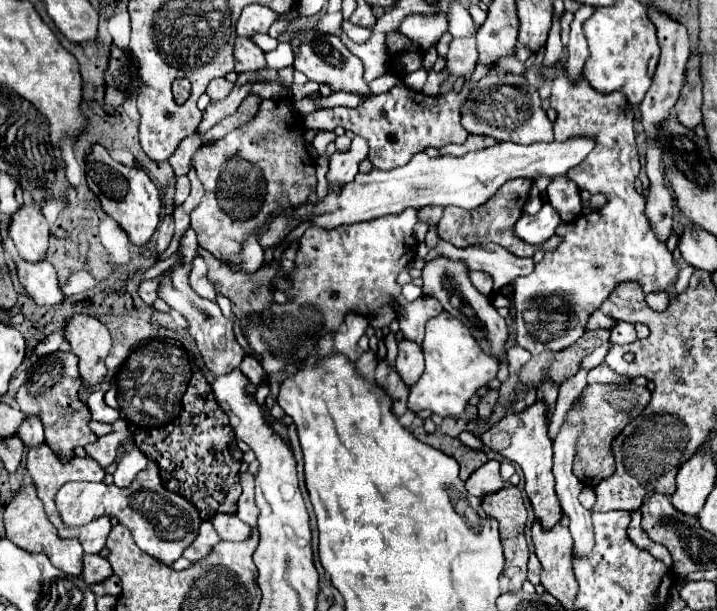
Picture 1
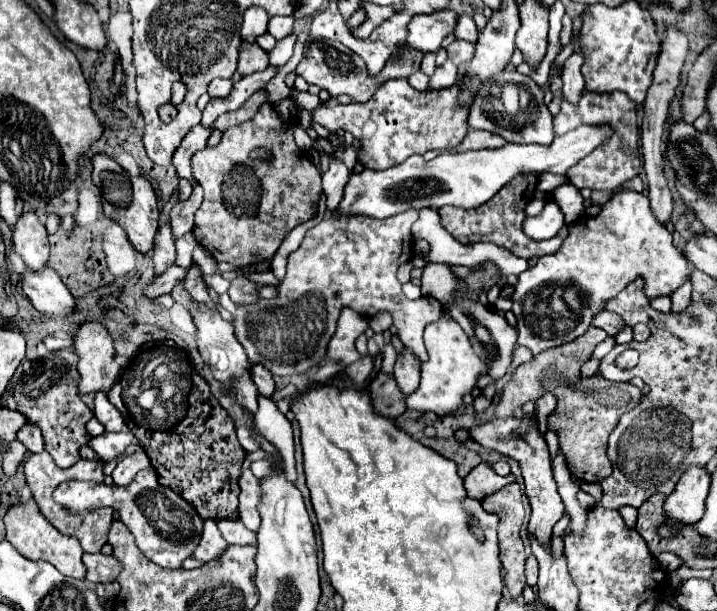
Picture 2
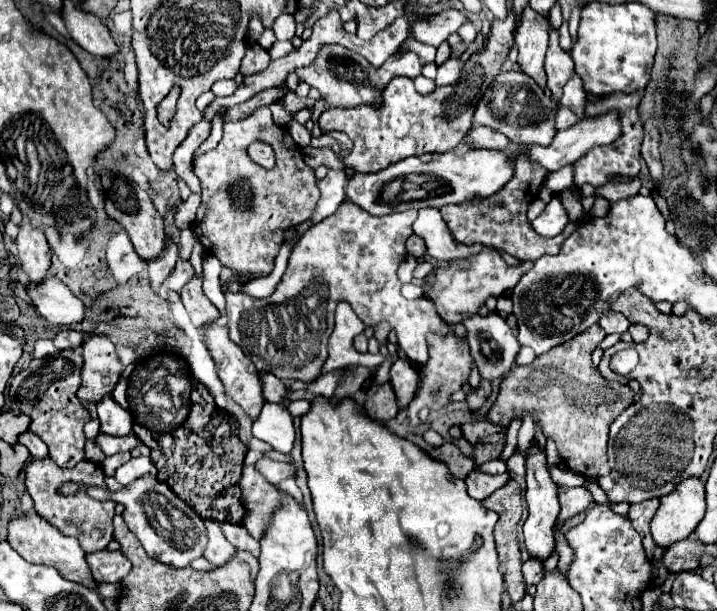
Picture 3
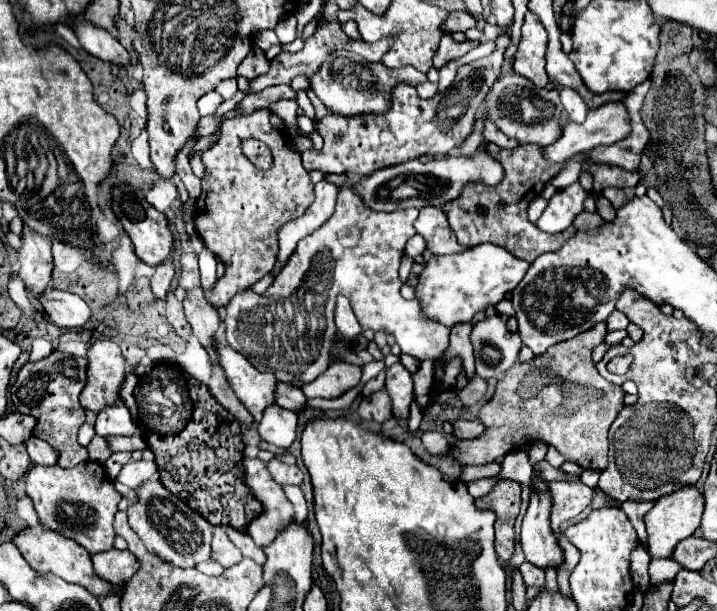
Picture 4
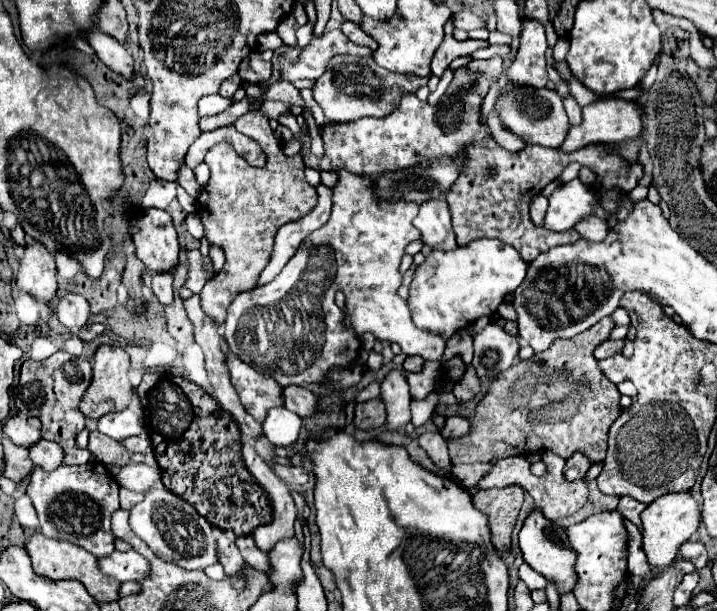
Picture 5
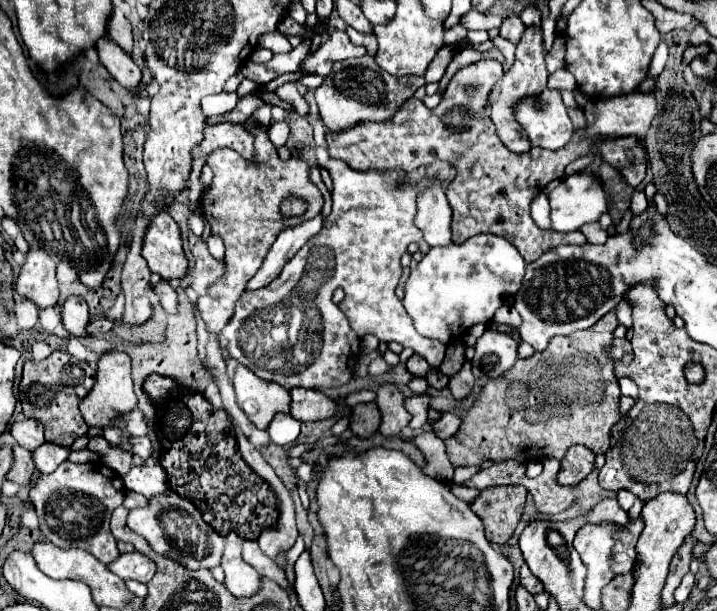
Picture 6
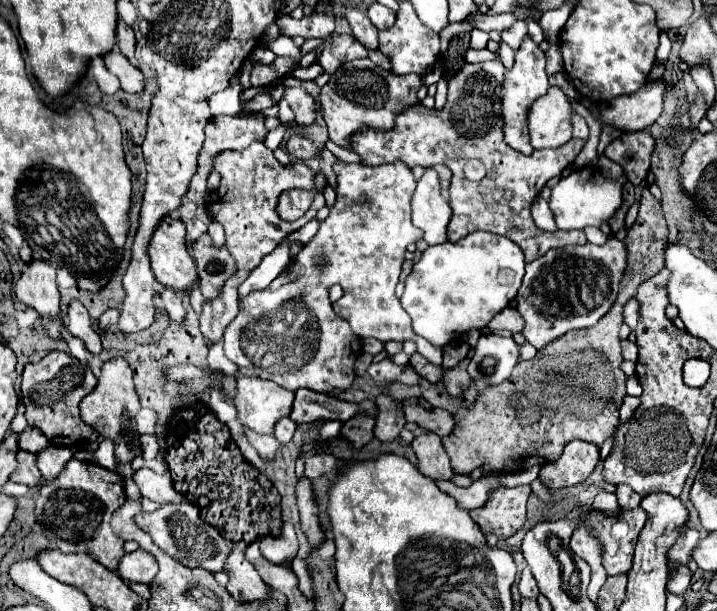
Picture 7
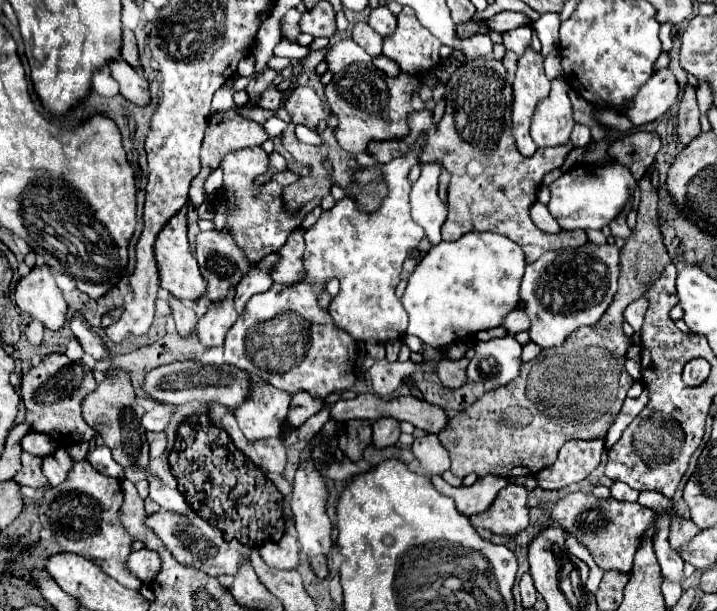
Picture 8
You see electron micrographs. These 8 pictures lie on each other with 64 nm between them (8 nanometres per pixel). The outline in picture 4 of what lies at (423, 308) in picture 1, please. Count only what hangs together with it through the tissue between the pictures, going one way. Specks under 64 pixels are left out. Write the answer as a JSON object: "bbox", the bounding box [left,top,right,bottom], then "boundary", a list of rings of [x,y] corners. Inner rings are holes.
{"bbox":[224,184,450,386],"boundary":[[[350,184],[342,186],[334,216],[298,242],[294,254],[268,292],[256,296],[244,290],[232,296],[224,318],[228,344],[242,352],[256,370],[272,372],[278,382],[296,386],[308,384],[332,362],[330,352],[336,338],[334,306],[336,296],[344,294],[362,330],[390,328],[396,334],[400,330],[400,350],[404,354],[420,362],[436,360],[448,348],[450,328],[444,328],[438,320],[428,320],[420,312],[420,302],[416,298],[406,300],[400,294],[398,266],[404,256],[406,240],[416,234],[412,226],[416,216],[416,208],[374,212],[362,204]]]}

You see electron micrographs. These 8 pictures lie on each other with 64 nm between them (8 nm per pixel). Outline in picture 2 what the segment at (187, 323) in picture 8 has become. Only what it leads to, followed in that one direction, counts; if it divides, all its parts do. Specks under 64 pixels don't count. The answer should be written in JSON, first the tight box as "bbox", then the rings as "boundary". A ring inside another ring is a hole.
{"bbox":[154,226,176,276],"boundary":[[[162,226],[160,232],[156,234],[156,248],[154,248],[154,266],[156,266],[156,276],[162,274],[166,270],[168,264],[174,262],[176,256],[176,248],[174,248],[174,240],[170,234],[170,226]]]}

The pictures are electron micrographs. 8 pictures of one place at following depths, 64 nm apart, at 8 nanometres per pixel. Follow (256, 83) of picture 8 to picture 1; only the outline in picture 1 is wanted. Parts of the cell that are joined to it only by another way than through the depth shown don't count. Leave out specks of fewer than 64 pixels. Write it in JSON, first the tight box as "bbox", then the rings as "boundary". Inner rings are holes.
{"bbox":[234,36,266,72],"boundary":[[[238,36],[234,44],[234,58],[236,66],[234,72],[246,72],[246,70],[262,70],[266,66],[264,52],[251,39]]]}

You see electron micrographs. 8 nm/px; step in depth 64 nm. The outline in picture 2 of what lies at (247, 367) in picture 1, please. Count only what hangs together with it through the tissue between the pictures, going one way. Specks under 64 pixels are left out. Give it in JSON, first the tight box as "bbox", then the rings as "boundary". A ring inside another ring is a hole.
{"bbox":[250,364,274,396],"boundary":[[[252,364],[252,366],[250,366],[250,372],[252,372],[252,380],[254,380],[258,392],[260,392],[262,396],[272,396],[272,392],[274,392],[272,374],[270,374],[262,364]]]}

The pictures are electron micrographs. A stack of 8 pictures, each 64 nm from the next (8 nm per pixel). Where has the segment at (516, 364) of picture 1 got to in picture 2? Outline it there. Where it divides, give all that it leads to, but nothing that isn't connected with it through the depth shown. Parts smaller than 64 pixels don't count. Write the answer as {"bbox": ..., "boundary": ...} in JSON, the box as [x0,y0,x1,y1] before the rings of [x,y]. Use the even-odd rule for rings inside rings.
{"bbox":[512,346,532,368],"boundary":[[[518,346],[518,348],[514,350],[514,354],[512,354],[512,368],[518,368],[520,364],[524,364],[524,362],[528,362],[528,360],[532,360],[532,352],[528,352],[528,348]]]}

